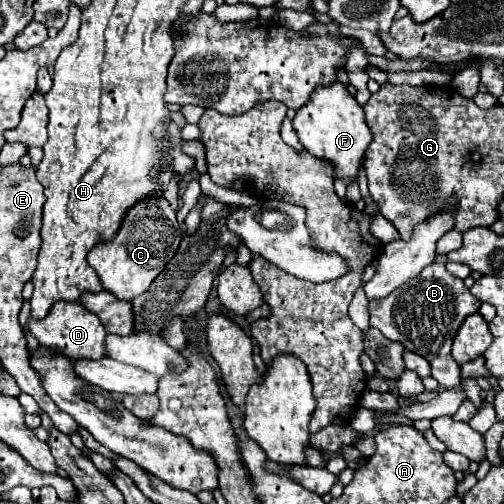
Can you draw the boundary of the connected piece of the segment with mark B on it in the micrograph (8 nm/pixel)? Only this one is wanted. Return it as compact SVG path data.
M433 262L421 270L419 276L393 290L393 294L369 302L369 326L393 342L401 342L405 350L421 352L431 364L431 376L443 388L457 388L461 384L459 366L453 362L451 344L463 320L479 310L481 302L469 292L461 278L445 270L443 262Z

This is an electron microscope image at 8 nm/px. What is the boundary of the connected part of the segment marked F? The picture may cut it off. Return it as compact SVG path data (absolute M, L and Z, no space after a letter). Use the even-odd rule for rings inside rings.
M341 82L315 90L309 104L305 104L297 112L293 128L299 136L299 142L305 146L309 154L313 154L315 158L323 158L333 166L335 180L339 178L345 184L351 184L359 178L359 168L365 162L365 150L371 144L373 134L365 124L363 108L357 104L357 100L347 92L347 88Z

